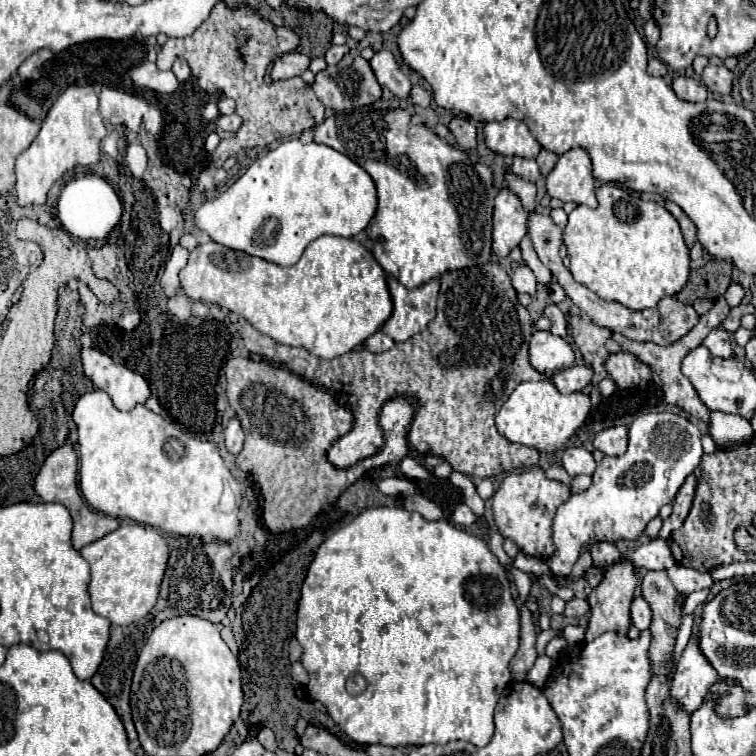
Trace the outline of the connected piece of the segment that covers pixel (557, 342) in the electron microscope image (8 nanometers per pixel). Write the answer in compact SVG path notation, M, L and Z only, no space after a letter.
M533 332L529 342L529 356L533 368L547 378L573 366L575 362L575 352L569 342L561 336L553 336L551 332Z

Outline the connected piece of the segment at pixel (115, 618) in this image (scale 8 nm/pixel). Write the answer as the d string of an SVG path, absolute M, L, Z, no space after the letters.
M123 522L101 540L87 544L81 556L91 566L89 594L97 614L109 618L113 626L127 626L151 612L169 560L169 544L159 530L137 522Z

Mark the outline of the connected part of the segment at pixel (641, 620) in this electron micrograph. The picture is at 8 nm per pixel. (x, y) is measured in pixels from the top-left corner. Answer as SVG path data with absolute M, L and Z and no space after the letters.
M637 596L631 604L631 622L639 630L649 628L649 624L651 624L651 608L649 608L649 602L643 596Z

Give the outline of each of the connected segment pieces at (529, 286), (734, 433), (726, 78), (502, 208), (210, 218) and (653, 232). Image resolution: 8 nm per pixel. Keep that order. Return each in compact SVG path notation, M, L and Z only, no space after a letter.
M521 264L521 266L517 266L515 270L513 270L513 288L517 290L517 294L523 294L523 292L527 292L527 294L535 294L535 288L537 288L537 280L535 280L535 276L533 276L533 272L531 272L531 268L527 266L527 264Z
M711 412L709 420L709 434L715 440L717 446L729 446L733 442L751 440L753 428L747 418L737 414L725 414L725 412Z
M709 64L709 66L705 68L701 80L703 80L703 84L705 84L711 92L721 94L721 96L729 96L731 90L733 90L733 80L735 80L735 76L733 76L733 72L727 70L725 66L713 66L713 64Z
M501 188L495 196L493 208L493 252L499 258L507 258L511 248L519 246L527 232L527 214L517 194L509 188Z
M293 138L281 142L277 148L257 158L233 186L229 186L215 200L205 202L195 214L195 224L199 230L207 232L217 244L233 250L243 250L251 256L265 258L279 266L293 266L301 258L309 242L313 242L315 238L323 234L351 238L365 230L375 210L377 190L373 178L359 164L355 164L345 154L333 150L331 146L317 142L303 144L299 138Z
M601 184L597 188L599 206L587 208L577 206L569 214L569 224L563 230L563 242L567 244L569 270L573 278L585 284L603 300L619 302L629 310L645 310L657 306L657 302L665 296L675 296L681 292L689 278L689 248L683 240L677 220L657 202L643 202L639 194L625 190L617 184Z

